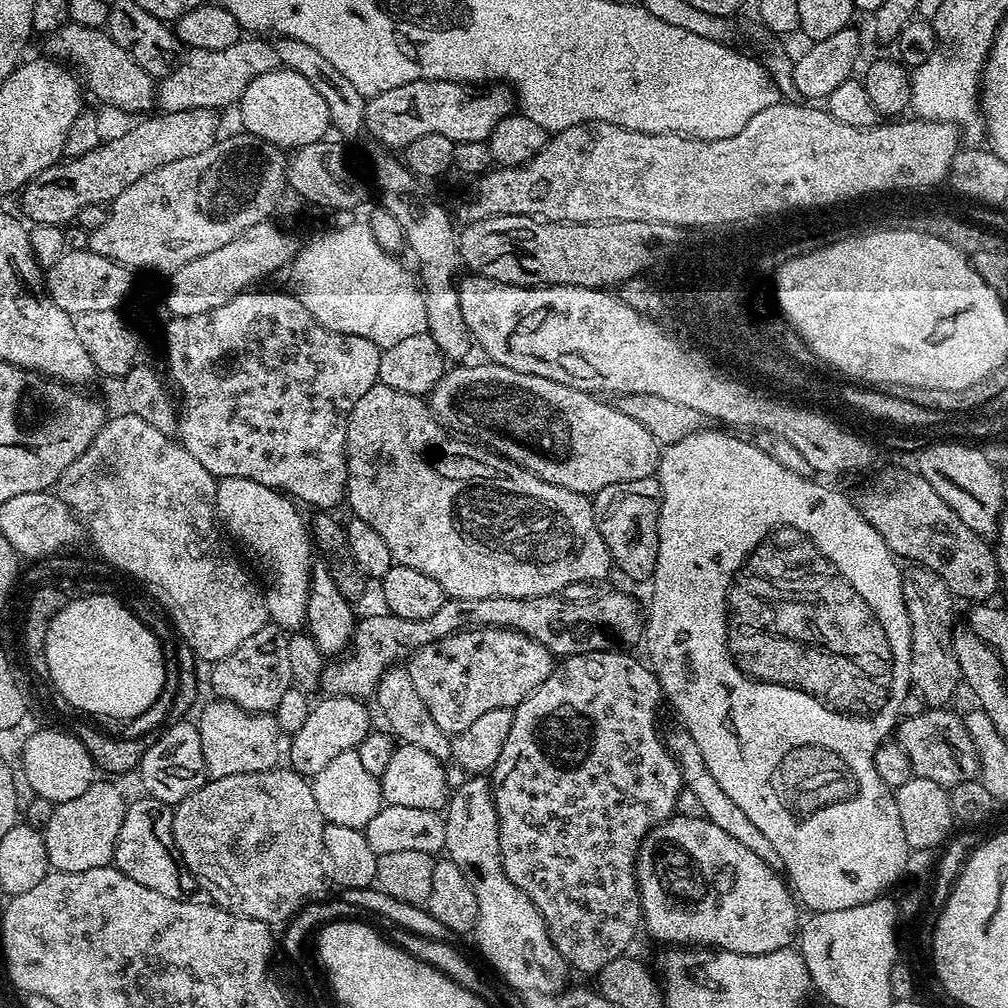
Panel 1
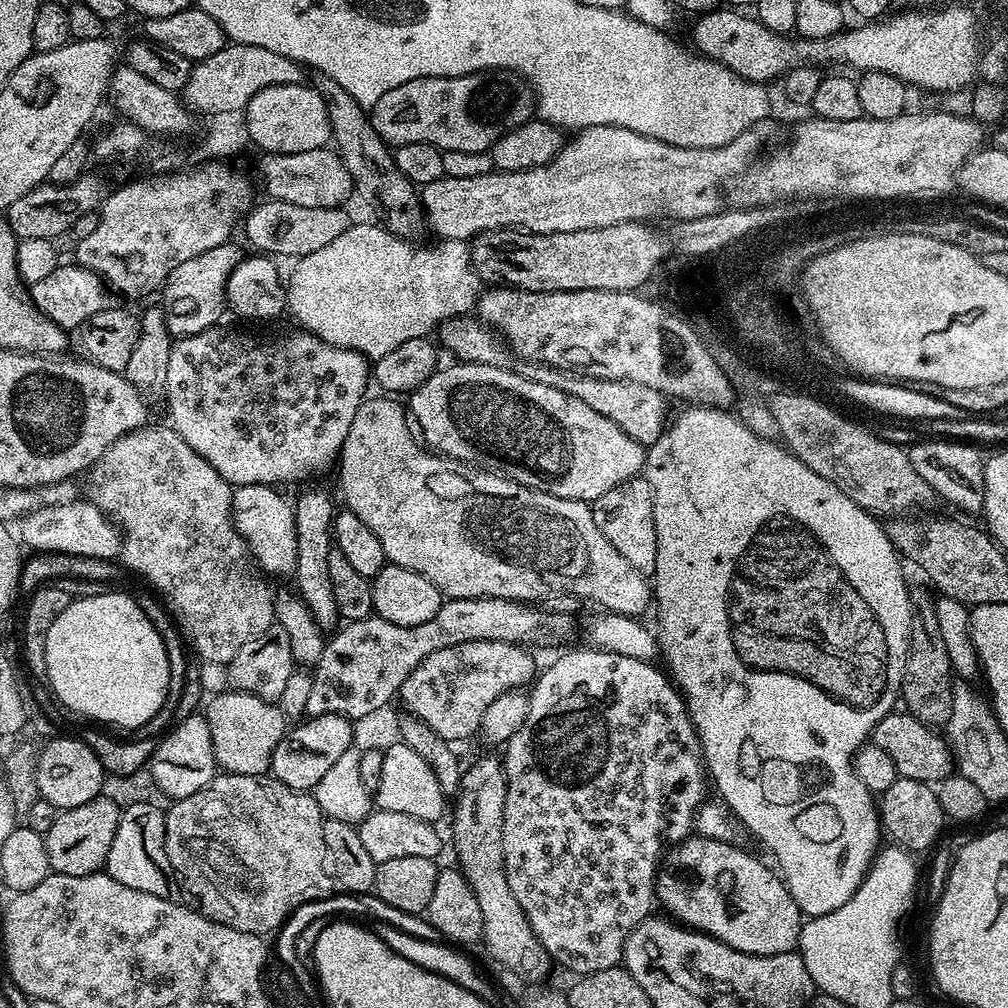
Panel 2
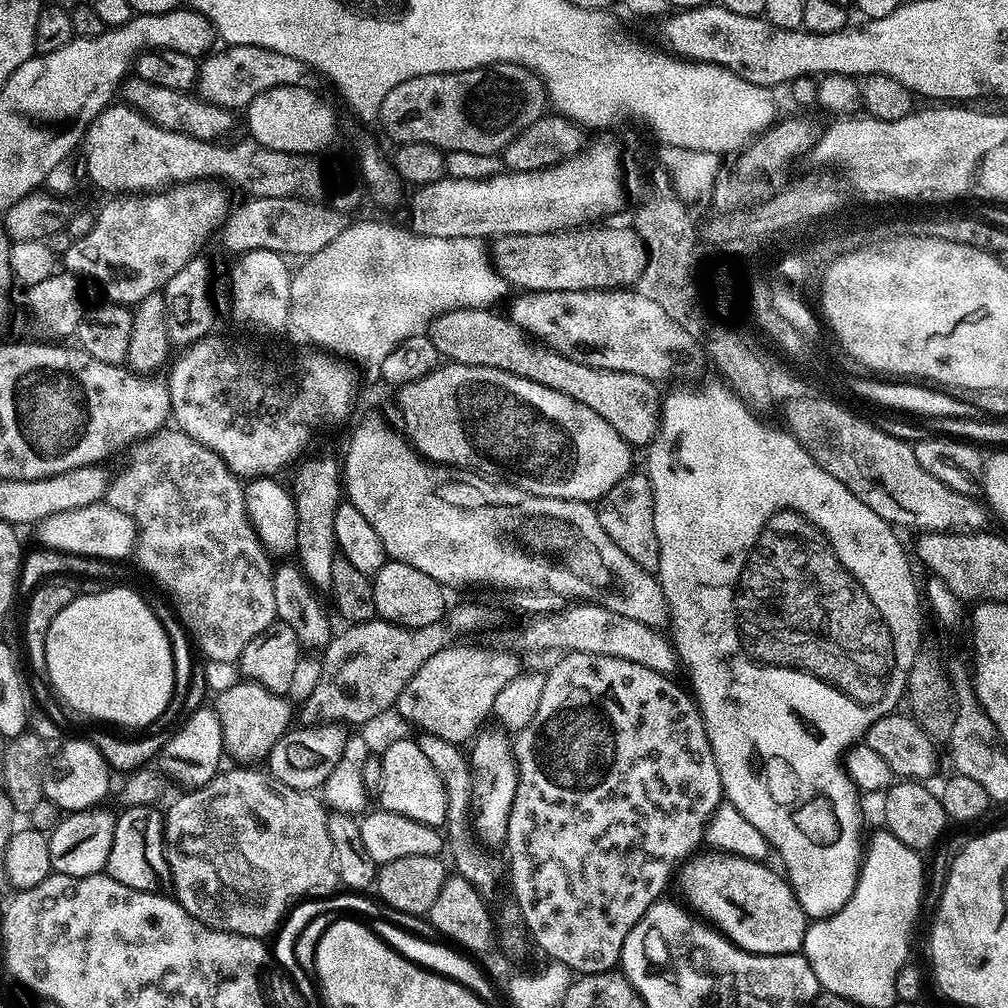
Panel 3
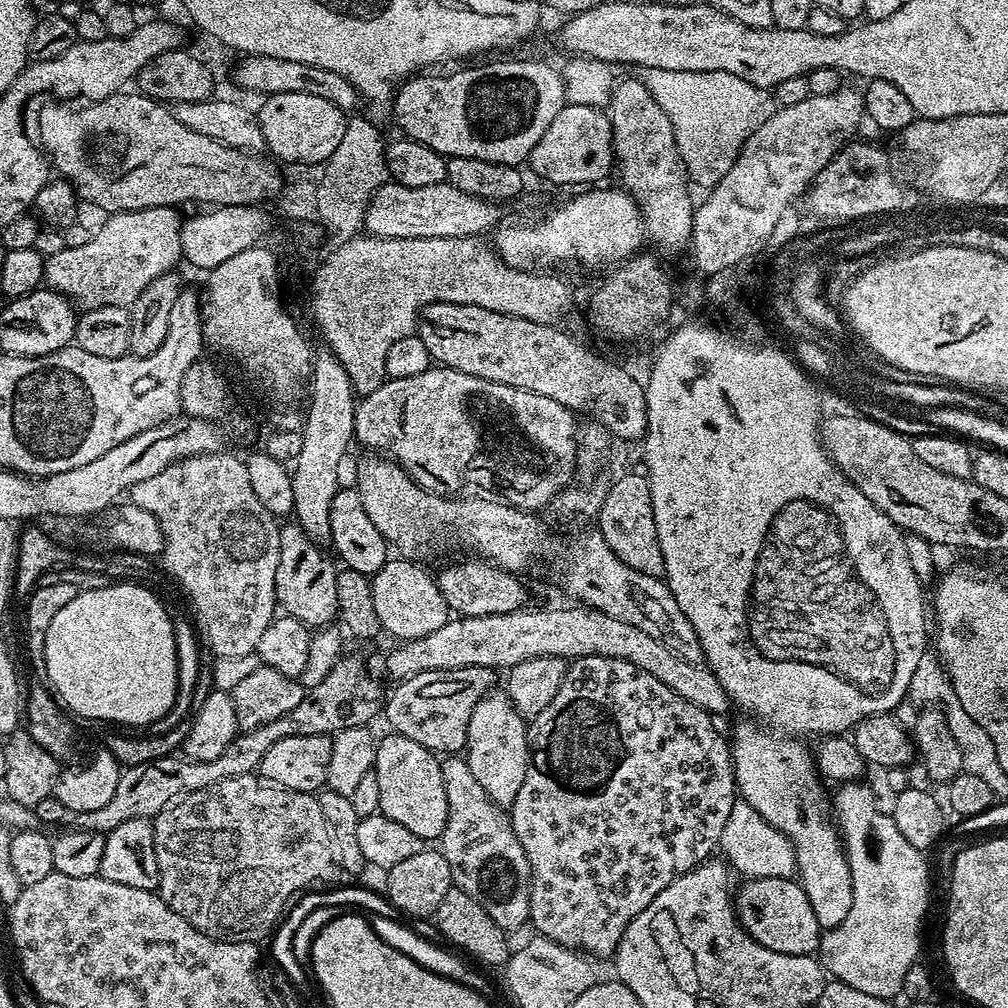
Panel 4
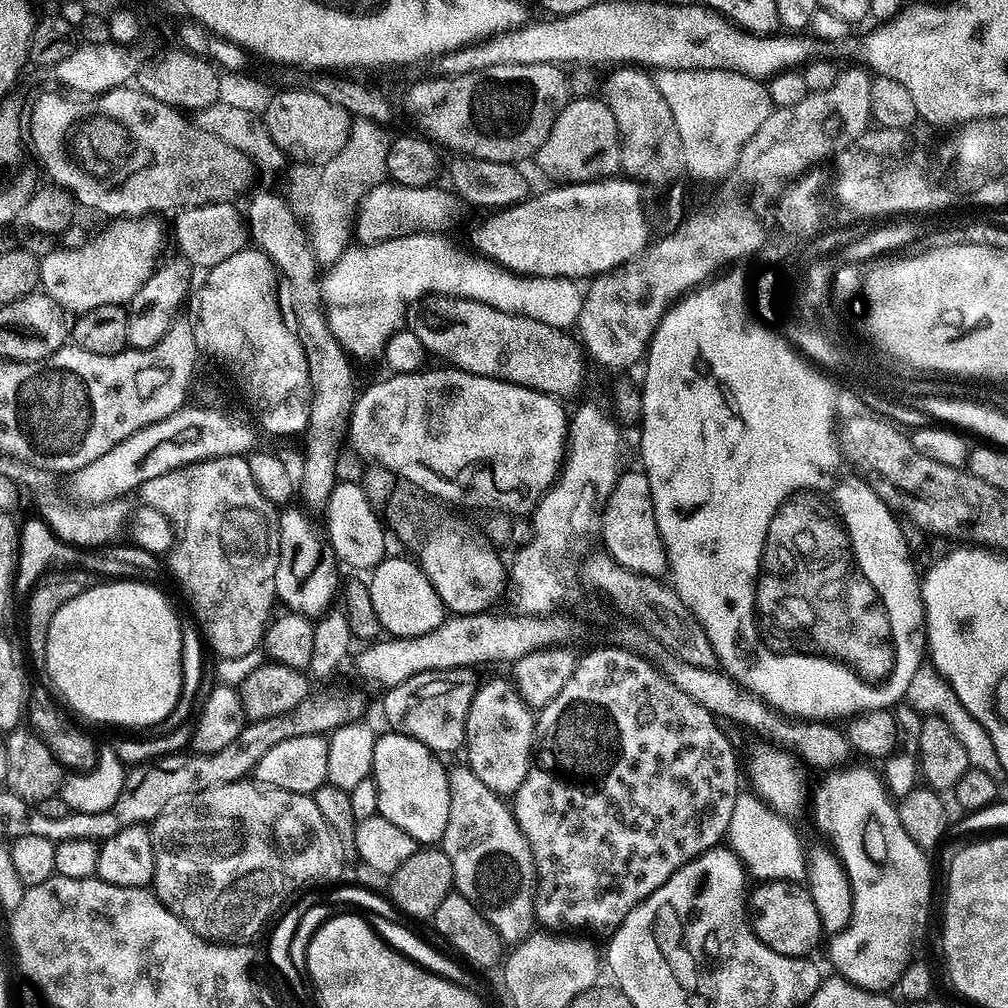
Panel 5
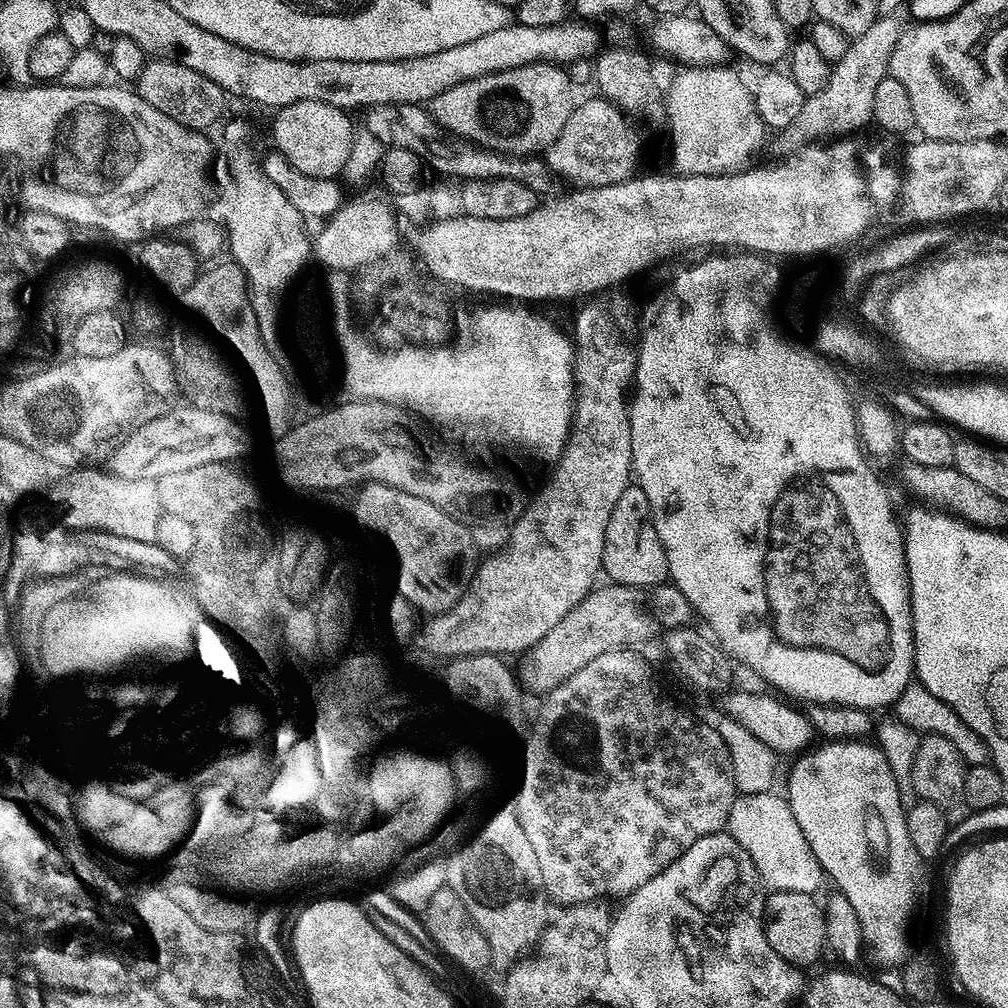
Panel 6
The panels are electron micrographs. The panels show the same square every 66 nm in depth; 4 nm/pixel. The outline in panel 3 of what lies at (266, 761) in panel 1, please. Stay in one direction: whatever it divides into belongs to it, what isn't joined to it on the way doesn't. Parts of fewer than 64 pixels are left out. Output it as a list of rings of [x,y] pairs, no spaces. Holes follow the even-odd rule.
[[[247,678],[241,679],[239,684],[231,686],[228,690],[215,693],[214,707],[219,714],[224,732],[226,734],[236,732],[238,739],[252,744],[252,748],[241,750],[240,756],[244,759],[241,761],[263,761],[268,755],[268,749],[272,748],[274,742],[278,742],[278,738],[282,738],[284,733],[289,731],[290,725],[293,723],[291,720],[294,720],[294,708],[291,708],[293,705],[290,703],[289,697],[284,694],[277,695],[276,704],[271,704],[270,701],[264,700],[264,696],[268,695],[269,691],[266,686]]]

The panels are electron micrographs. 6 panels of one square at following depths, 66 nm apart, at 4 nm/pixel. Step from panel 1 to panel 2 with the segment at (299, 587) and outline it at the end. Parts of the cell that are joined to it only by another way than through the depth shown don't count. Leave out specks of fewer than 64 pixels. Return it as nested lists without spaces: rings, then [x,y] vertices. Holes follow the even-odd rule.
[[[271,484],[239,485],[232,493],[232,511],[236,529],[252,549],[259,567],[265,573],[273,572],[274,575],[280,576],[283,572],[291,573],[295,569],[298,542],[293,505],[289,501],[287,504],[276,491]]]

